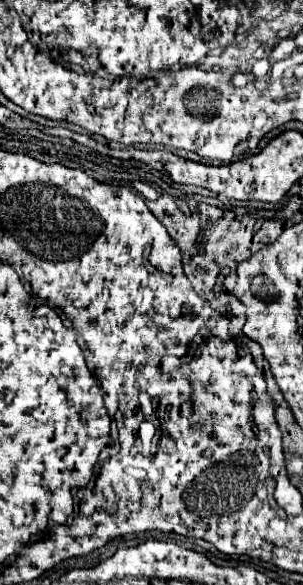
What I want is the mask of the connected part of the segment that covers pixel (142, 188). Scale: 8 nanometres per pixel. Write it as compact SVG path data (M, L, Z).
M135 181L132 184L132 187L138 192L138 194L142 194L145 199L153 201L159 197L158 191L156 191L156 189L154 189L149 183L144 183L144 181Z

